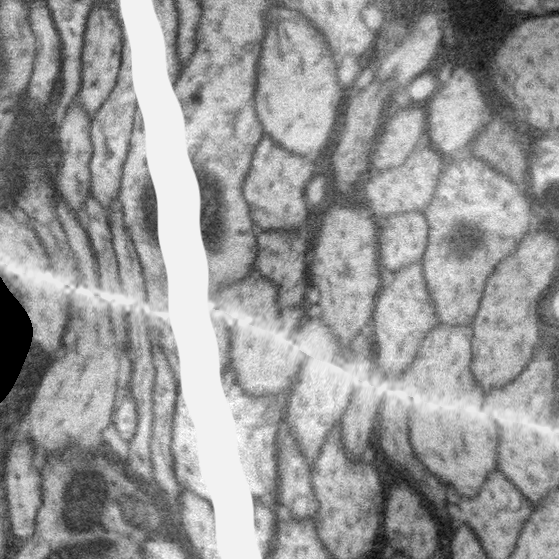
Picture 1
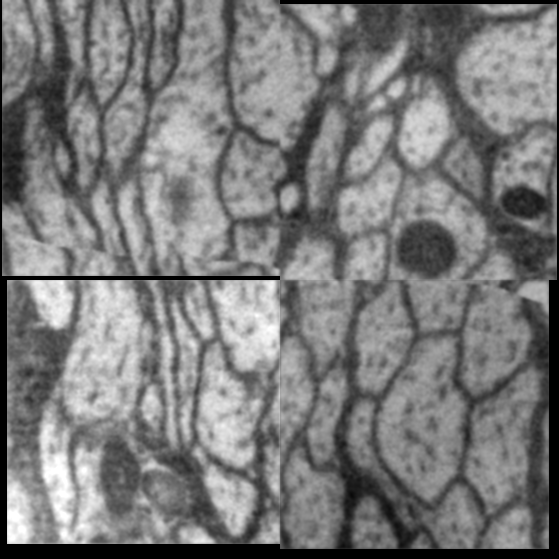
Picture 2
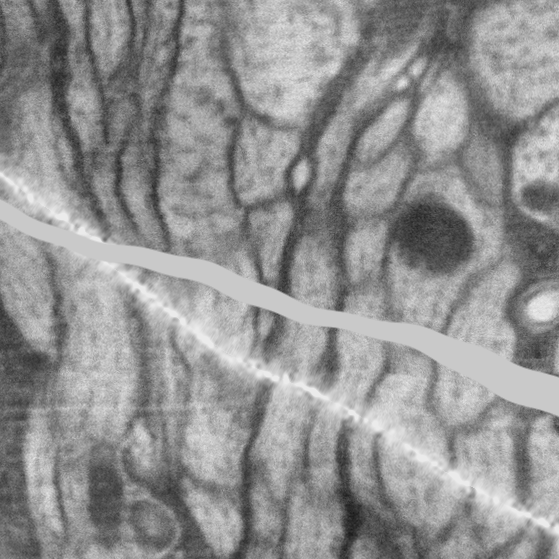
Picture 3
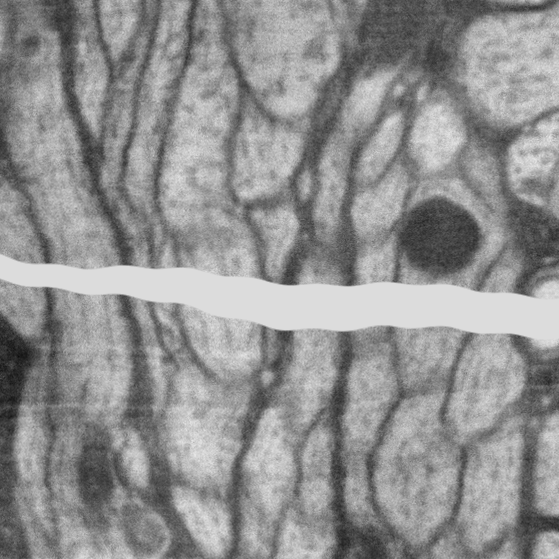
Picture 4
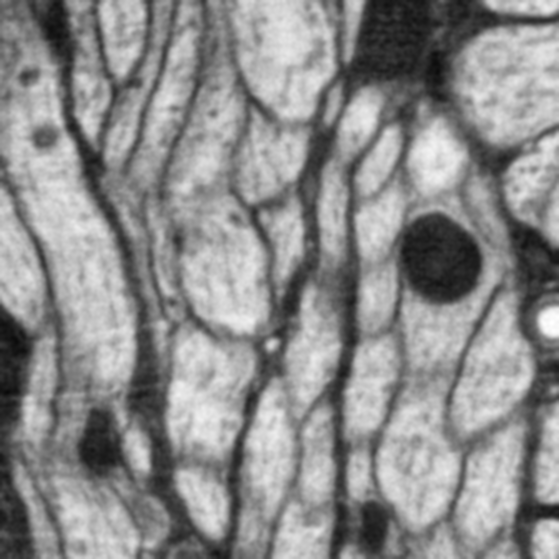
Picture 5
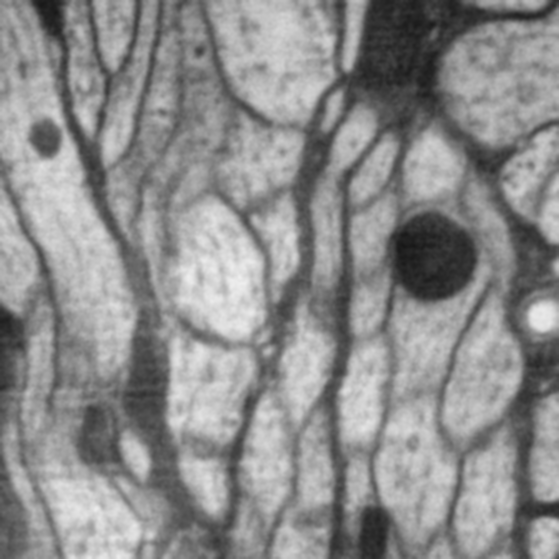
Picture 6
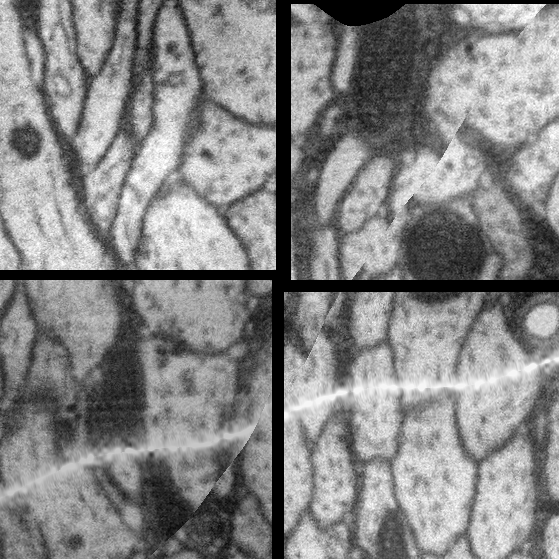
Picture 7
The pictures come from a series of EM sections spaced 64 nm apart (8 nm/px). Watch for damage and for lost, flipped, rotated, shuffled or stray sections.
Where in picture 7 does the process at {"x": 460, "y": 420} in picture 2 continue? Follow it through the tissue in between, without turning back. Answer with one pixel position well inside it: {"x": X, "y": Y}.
{"x": 436, "y": 482}

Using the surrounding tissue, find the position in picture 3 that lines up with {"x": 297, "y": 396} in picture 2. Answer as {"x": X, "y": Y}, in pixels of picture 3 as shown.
{"x": 300, "y": 410}

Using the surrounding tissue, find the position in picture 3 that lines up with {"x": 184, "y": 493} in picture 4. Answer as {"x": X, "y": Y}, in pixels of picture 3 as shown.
{"x": 193, "y": 486}

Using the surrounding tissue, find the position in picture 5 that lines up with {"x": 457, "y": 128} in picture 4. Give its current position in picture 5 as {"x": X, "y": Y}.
{"x": 459, "y": 142}

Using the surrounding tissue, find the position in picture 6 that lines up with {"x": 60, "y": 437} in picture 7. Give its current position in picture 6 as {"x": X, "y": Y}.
{"x": 84, "y": 422}

